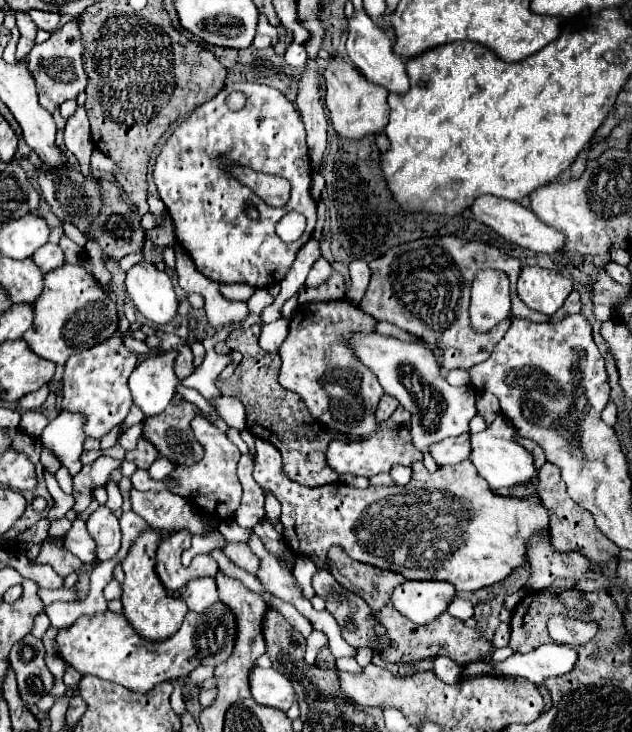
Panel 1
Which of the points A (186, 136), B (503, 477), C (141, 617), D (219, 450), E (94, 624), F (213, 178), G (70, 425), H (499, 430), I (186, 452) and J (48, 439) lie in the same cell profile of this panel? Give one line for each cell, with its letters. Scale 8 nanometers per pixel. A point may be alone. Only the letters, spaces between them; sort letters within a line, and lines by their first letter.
A F
B H
C
D
E
G J
I

